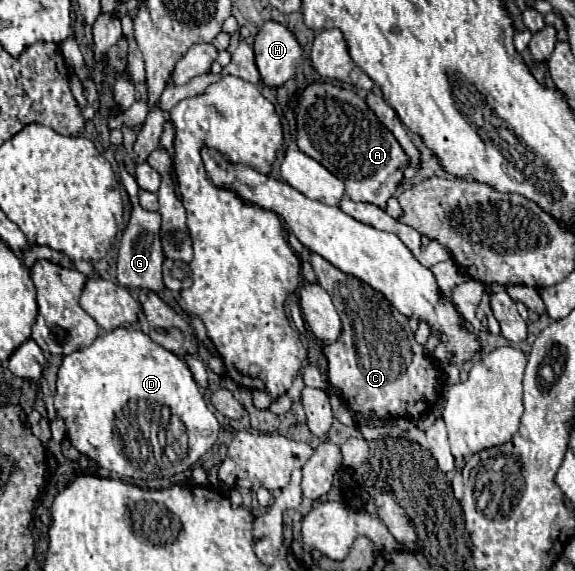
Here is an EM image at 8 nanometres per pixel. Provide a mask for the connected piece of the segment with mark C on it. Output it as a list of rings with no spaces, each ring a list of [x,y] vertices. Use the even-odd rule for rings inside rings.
[[[312,253],[310,263],[318,277],[318,285],[332,297],[344,325],[340,339],[324,347],[330,385],[342,393],[348,407],[356,413],[418,419],[438,399],[442,373],[422,353],[422,345],[416,343],[408,319],[394,311],[382,293],[354,275],[342,273],[324,257]]]

